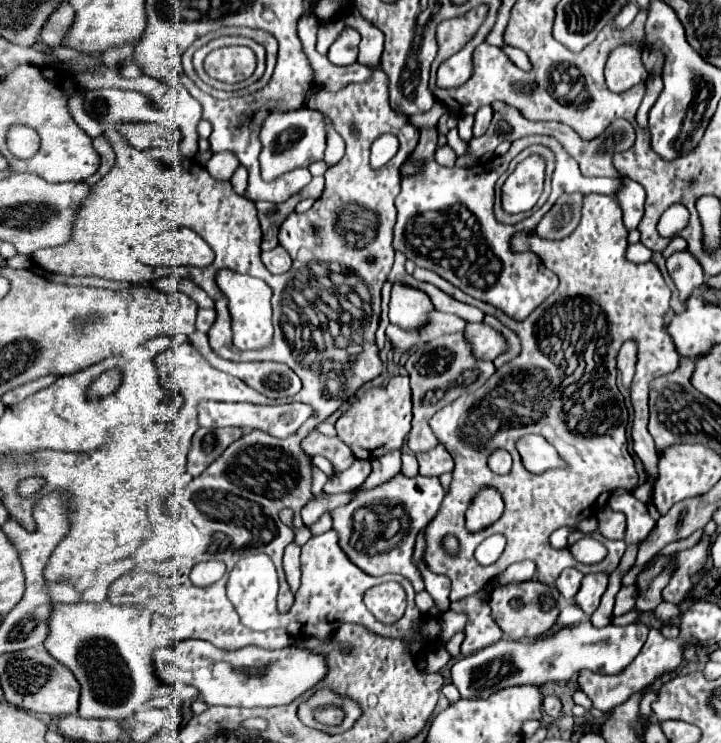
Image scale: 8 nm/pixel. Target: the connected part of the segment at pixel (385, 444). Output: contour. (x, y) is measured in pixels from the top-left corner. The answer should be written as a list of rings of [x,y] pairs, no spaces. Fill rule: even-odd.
[[[394,377],[382,389],[366,389],[366,393],[338,419],[338,437],[352,449],[356,459],[382,457],[394,449],[402,449],[412,425],[412,389],[410,377]]]

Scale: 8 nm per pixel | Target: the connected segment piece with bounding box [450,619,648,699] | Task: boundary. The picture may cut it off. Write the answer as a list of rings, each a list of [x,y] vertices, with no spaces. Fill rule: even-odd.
[[[588,619],[562,627],[552,635],[538,637],[536,641],[510,641],[500,639],[482,651],[458,659],[450,673],[452,683],[458,687],[462,699],[486,699],[492,693],[514,687],[514,685],[544,685],[552,681],[570,681],[580,671],[588,669],[594,673],[618,673],[624,671],[634,657],[640,653],[648,637],[644,623],[634,625],[606,625],[594,627]]]

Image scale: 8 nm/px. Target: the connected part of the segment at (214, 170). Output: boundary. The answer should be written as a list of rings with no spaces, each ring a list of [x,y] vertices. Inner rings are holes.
[[[224,151],[224,153],[214,153],[212,159],[206,163],[206,169],[216,177],[216,179],[230,179],[232,173],[240,167],[240,161],[230,155],[230,151]]]

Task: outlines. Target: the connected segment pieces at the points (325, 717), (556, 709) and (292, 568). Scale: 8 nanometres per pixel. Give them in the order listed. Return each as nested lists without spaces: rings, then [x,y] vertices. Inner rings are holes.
[[[336,707],[318,709],[318,711],[316,711],[316,715],[318,715],[318,721],[328,723],[328,725],[338,725],[338,723],[340,723],[340,719],[342,719],[342,711],[338,711]]]
[[[554,695],[544,697],[544,713],[548,713],[550,717],[556,719],[560,715],[560,709],[562,709],[562,703],[558,697],[554,697]]]
[[[290,543],[290,547],[286,547],[284,553],[284,571],[286,571],[286,579],[292,587],[292,591],[296,593],[300,587],[300,547],[296,543]]]

